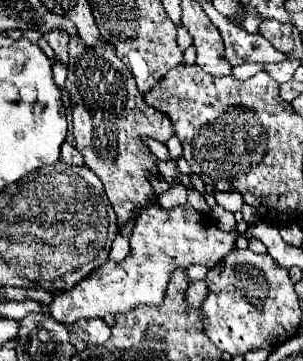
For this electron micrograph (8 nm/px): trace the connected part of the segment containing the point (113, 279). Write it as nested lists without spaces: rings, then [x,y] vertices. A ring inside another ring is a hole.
[[[150,205],[140,211],[134,231],[130,237],[130,253],[122,263],[108,261],[104,267],[92,271],[84,283],[56,295],[50,305],[50,315],[60,323],[76,323],[78,319],[104,317],[106,313],[128,313],[136,305],[160,305],[176,267],[188,267],[194,263],[206,265],[208,269],[220,263],[234,249],[236,233],[224,233],[216,227],[214,219],[210,223],[190,205],[174,207],[172,211],[160,205]]]

